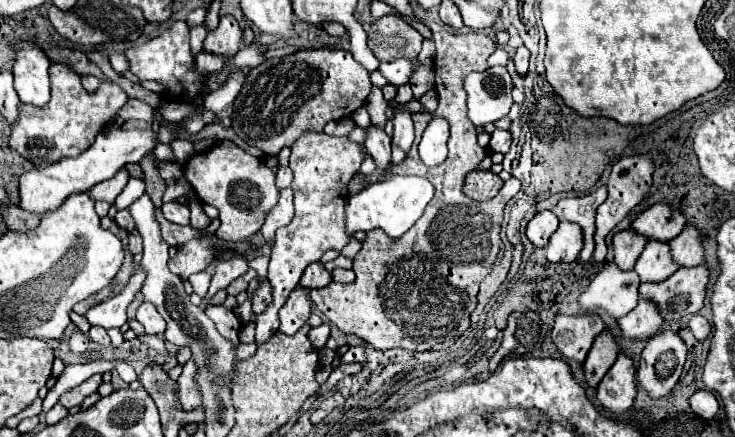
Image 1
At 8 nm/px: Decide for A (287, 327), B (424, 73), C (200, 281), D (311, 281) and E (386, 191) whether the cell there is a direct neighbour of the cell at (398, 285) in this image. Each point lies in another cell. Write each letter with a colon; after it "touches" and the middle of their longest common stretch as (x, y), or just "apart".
A: touches (310, 297)
B: touches (433, 76)
C: apart
D: touches (320, 287)
E: touches (424, 208)

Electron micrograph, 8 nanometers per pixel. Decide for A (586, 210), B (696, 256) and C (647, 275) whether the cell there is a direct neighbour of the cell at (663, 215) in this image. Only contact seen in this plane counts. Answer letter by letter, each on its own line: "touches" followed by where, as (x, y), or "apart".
A: apart
B: touches (678, 234)
C: touches (658, 241)

